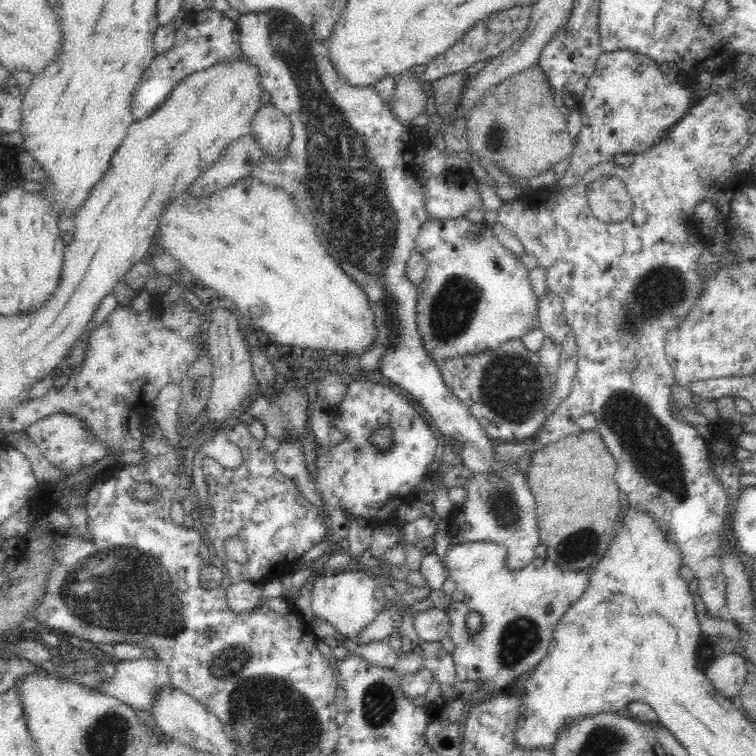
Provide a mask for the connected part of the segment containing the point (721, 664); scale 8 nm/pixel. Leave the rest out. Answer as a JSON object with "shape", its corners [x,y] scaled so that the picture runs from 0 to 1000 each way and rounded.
{"shape":[[[955,862],[937,881],[933,894],[944,911],[967,926],[978,918],[987,901],[989,874],[979,864]]]}

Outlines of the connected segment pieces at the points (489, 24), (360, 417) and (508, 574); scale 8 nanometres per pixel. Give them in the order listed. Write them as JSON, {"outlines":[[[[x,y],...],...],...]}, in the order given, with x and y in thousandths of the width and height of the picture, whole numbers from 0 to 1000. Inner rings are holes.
{"outlines":[[[[680,8],[680,11],[672,11],[672,13],[653,16],[651,21],[635,26],[598,63],[593,63],[590,69],[581,71],[577,77],[563,83],[563,93],[560,98],[554,98],[554,108],[569,111],[573,106],[582,102],[606,94],[614,95],[619,87],[624,87],[628,82],[634,85],[642,83],[652,75],[664,71],[680,56],[693,48],[693,42],[696,42],[696,37],[701,29],[701,21],[702,11],[700,8]]],[[[468,505],[460,508],[454,529],[444,537],[438,537],[434,548],[439,549],[442,563],[450,574],[451,583],[444,590],[427,593],[419,590],[418,606],[418,646],[425,651],[427,664],[438,671],[451,671],[467,680],[476,683],[489,690],[493,698],[508,694],[525,693],[525,675],[550,664],[550,644],[566,628],[569,615],[575,608],[577,590],[579,583],[574,571],[563,557],[550,546],[536,526],[522,521],[516,513],[508,513],[495,505]],[[511,562],[519,565],[519,593],[501,595],[491,585],[488,577],[503,565]]],[[[648,716],[603,720],[594,722],[589,739],[594,762],[602,770],[602,782],[593,804],[593,816],[598,821],[595,845],[601,851],[597,864],[603,884],[606,902],[632,902],[634,913],[624,921],[656,918],[669,913],[681,913],[681,898],[694,896],[722,868],[731,837],[746,812],[769,790],[780,767],[780,751],[766,755],[751,755],[733,747],[728,737],[708,737],[708,739],[688,754],[680,755],[669,747],[669,724]],[[622,810],[632,810],[638,815],[635,837],[630,843],[622,840],[616,829],[616,815]]]]}

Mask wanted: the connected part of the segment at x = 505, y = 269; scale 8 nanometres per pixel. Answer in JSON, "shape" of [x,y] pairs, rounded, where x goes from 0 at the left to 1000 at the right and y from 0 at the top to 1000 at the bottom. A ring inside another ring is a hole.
{"shape":[[[616,286],[587,291],[565,288],[548,315],[546,331],[558,336],[566,349],[563,365],[553,376],[550,431],[563,467],[577,481],[593,472],[657,463],[665,452],[688,448],[708,431],[710,397],[701,377],[700,358],[687,339],[659,319],[656,308],[640,291],[626,295]]]}

